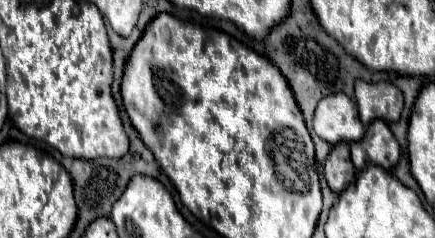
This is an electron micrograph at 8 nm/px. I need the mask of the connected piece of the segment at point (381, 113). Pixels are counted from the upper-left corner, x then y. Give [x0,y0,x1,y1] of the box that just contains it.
[355,80,403,126]

